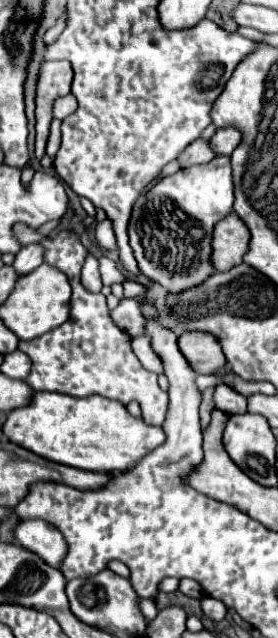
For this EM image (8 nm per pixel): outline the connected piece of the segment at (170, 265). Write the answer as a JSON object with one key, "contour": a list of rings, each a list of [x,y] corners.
{"contour":[[[214,157],[210,163],[192,165],[160,179],[136,199],[128,223],[138,269],[168,291],[184,291],[184,287],[202,283],[212,273],[208,265],[212,227],[232,211],[232,203],[230,157]]]}

